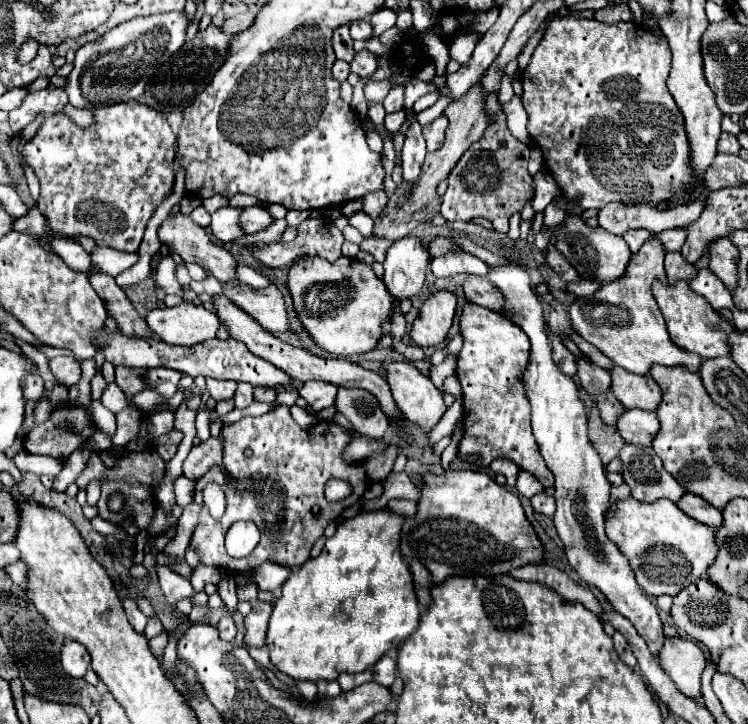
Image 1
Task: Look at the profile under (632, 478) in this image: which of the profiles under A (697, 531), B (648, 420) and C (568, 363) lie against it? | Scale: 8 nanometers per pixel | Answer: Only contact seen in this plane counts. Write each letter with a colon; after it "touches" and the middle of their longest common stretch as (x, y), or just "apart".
A: touches (654, 501)
B: touches (639, 444)
C: apart

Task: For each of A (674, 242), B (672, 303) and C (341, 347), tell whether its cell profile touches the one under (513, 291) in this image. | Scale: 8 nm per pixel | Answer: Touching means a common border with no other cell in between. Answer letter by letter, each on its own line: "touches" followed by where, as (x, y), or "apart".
A: apart
B: apart
C: apart

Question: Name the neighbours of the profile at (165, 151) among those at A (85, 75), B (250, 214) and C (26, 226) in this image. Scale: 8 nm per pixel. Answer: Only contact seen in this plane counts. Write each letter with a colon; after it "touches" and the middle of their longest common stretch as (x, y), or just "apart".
A: touches (116, 103)
B: apart
C: touches (41, 213)

